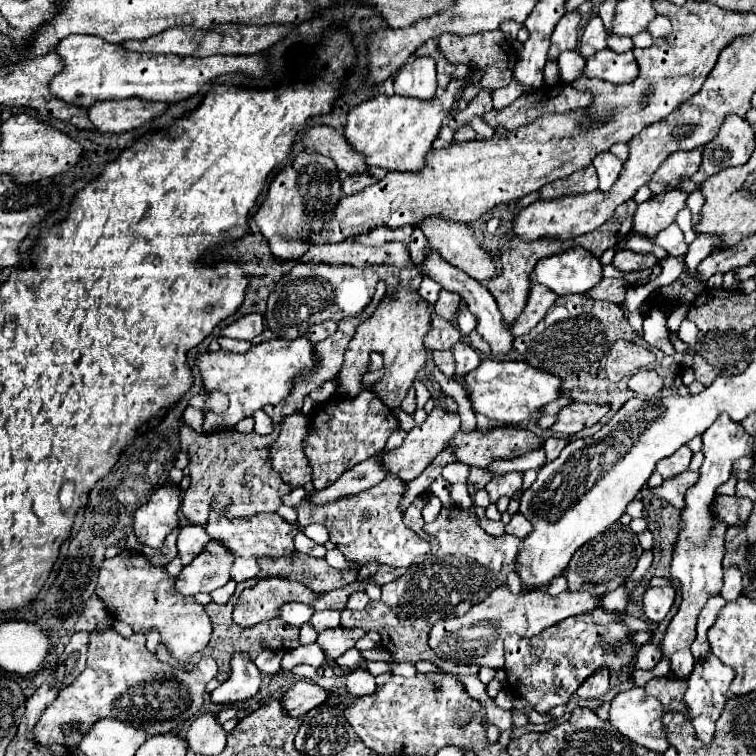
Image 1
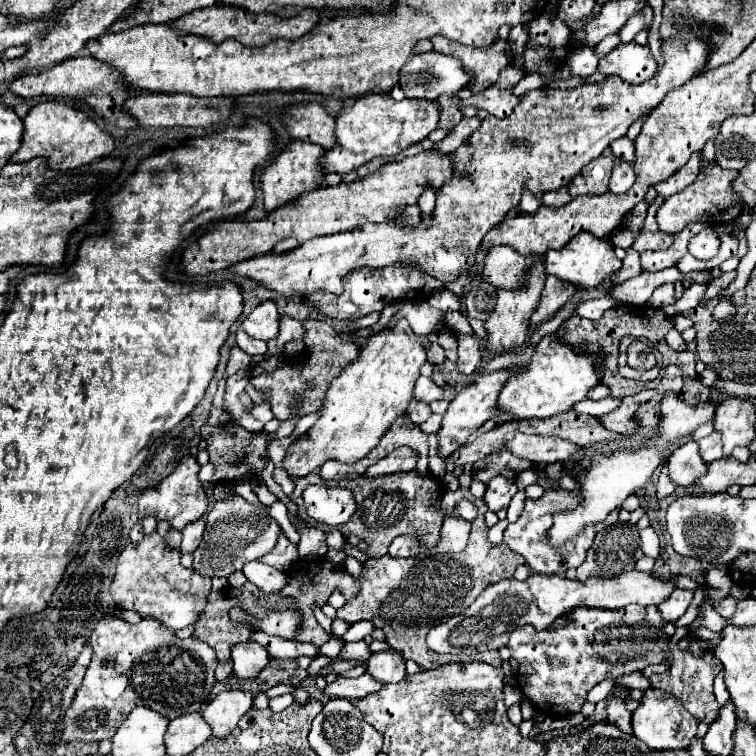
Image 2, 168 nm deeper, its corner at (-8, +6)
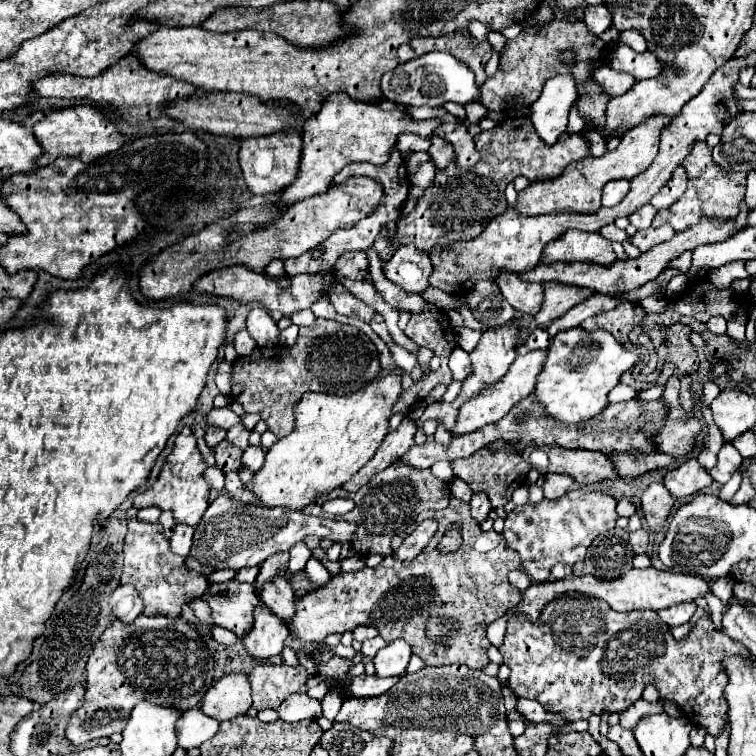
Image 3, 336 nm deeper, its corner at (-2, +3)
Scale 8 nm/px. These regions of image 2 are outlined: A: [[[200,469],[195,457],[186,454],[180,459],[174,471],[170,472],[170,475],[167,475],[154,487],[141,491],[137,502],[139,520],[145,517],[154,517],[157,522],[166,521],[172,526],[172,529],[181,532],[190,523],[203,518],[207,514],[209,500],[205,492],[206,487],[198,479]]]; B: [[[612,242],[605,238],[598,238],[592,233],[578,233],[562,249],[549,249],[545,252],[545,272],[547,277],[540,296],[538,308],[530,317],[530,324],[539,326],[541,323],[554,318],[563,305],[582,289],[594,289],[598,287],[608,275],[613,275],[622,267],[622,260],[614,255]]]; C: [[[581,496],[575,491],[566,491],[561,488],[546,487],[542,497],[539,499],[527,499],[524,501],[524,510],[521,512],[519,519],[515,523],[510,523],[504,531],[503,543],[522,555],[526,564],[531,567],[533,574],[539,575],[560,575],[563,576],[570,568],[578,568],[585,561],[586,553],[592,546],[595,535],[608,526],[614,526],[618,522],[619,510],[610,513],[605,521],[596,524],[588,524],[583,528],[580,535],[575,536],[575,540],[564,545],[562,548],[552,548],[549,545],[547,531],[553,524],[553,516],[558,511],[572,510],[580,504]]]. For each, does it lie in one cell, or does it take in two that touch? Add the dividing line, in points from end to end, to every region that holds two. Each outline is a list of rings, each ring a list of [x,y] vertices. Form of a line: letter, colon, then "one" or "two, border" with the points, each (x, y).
A: one
B: two, border (547, 275), (551, 274), (561, 280), (572, 282), (578, 287)
C: one

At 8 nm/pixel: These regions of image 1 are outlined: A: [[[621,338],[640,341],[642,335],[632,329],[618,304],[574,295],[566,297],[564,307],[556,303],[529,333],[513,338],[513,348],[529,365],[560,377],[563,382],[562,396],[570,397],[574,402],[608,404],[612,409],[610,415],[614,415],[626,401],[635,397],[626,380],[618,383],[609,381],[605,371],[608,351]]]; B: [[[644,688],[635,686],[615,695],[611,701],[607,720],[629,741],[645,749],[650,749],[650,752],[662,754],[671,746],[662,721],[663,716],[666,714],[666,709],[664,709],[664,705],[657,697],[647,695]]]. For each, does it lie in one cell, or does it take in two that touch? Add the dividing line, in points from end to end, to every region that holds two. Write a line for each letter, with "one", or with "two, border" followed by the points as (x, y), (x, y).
A: one
B: one

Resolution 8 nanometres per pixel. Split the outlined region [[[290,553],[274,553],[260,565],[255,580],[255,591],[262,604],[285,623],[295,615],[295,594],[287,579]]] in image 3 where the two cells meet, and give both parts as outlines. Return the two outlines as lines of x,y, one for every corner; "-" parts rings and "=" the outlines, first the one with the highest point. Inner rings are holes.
283,552
271,554
271,557
261,563
254,583
257,596
260,596
259,591
265,586
265,583
272,581
274,577
287,577
288,560
290,560
290,553
=
274,577
259,591
262,604
285,623
295,615
295,594
287,577

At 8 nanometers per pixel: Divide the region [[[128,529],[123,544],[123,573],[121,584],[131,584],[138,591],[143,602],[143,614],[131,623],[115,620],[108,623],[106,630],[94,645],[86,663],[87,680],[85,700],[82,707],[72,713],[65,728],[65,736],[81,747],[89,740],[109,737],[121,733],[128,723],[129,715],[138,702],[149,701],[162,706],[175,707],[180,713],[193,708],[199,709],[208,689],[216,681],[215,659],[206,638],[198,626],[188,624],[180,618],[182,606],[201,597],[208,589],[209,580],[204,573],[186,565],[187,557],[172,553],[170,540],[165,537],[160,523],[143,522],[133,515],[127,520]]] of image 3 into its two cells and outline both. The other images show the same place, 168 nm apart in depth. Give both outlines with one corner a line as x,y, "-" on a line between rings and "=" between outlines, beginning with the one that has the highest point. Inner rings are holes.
133,515
127,520
128,529
123,544
123,573
121,584
131,584
138,591
146,616
179,618
182,606
201,597
208,589
204,573
186,565
187,557
172,553
170,540
160,523
143,522
=
144,613
131,623
120,620
108,623
106,630
94,645
86,663
86,670
84,703
80,709
72,713
71,720
65,728
66,738
77,747
85,745
89,740
121,733
132,710
141,701
175,707
180,713
193,708
199,709
208,689
216,681
214,655
210,652
206,638
198,626
188,624
180,617
146,616

